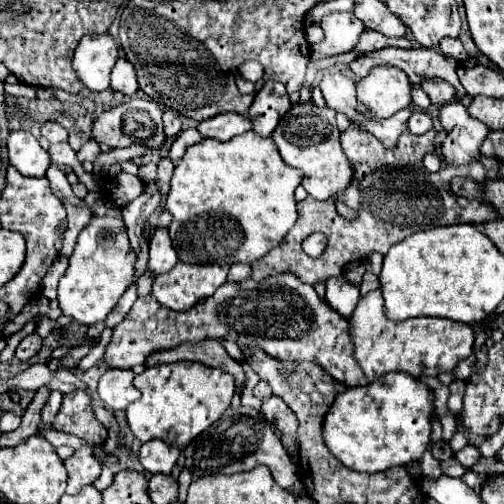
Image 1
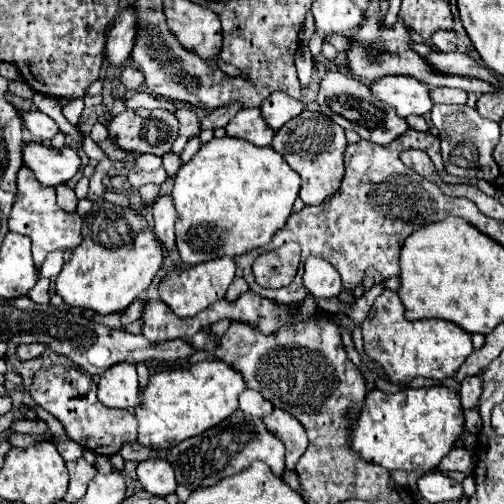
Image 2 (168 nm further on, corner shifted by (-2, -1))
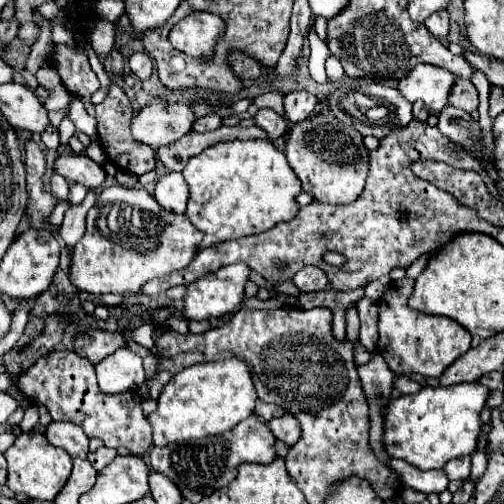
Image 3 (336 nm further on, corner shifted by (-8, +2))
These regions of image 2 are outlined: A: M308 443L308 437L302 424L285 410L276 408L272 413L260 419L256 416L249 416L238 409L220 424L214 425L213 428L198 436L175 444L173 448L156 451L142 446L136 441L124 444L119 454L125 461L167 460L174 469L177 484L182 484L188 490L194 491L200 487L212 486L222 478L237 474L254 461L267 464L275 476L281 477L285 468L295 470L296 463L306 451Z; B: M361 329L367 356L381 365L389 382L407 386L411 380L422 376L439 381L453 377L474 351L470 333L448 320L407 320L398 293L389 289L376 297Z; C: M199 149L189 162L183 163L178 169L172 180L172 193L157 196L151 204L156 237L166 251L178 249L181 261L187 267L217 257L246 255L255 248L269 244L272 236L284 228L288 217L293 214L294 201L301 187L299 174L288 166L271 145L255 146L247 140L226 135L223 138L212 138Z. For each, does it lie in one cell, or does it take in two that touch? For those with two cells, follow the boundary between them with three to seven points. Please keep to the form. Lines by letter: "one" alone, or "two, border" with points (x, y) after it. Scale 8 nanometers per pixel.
A: two, border (263, 419), (262, 421), (265, 426), (282, 443), (285, 467)
B: one
C: two, border (171, 194), (176, 211), (174, 222), (174, 242), (176, 248)

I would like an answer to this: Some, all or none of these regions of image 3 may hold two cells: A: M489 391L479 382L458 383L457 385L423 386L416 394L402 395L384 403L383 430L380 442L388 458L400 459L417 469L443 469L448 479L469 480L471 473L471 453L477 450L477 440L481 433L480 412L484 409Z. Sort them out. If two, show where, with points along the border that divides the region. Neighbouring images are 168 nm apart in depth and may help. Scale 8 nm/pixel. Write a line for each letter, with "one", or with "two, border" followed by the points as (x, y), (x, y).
A: two, border (470, 456), (462, 455), (452, 458), (443, 468)

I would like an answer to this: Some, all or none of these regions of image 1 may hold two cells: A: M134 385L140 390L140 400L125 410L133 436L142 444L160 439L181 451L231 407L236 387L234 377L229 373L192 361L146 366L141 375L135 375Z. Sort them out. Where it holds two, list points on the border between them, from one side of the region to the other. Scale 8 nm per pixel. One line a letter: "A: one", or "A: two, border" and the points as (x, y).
A: one

